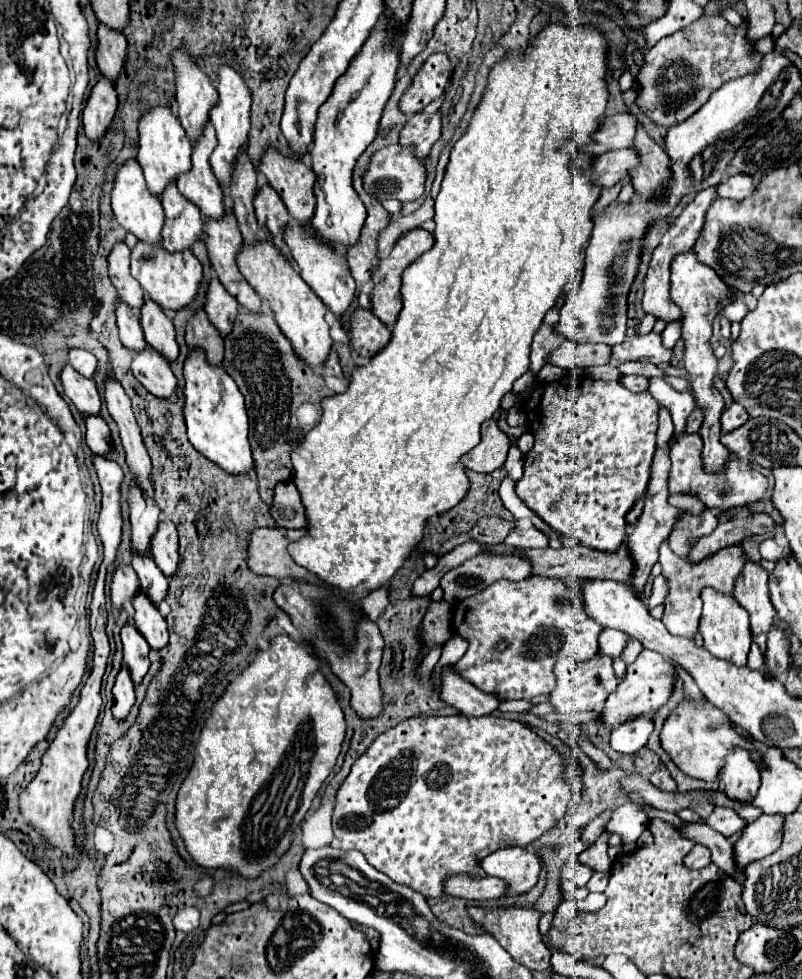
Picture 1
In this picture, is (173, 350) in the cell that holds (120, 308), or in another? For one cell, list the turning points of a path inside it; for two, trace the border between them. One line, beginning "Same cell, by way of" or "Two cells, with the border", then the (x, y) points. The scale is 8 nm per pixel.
Two cells, with the border (139, 314), (139, 321), (141, 324), (142, 332), (144, 333), (146, 344)

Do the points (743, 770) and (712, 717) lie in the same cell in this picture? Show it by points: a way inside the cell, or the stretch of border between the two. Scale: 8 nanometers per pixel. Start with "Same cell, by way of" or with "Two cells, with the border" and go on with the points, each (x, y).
Two cells, with the border (719, 779), (725, 766), (726, 758), (733, 754), (735, 749), (749, 752), (750, 760), (760, 770)

